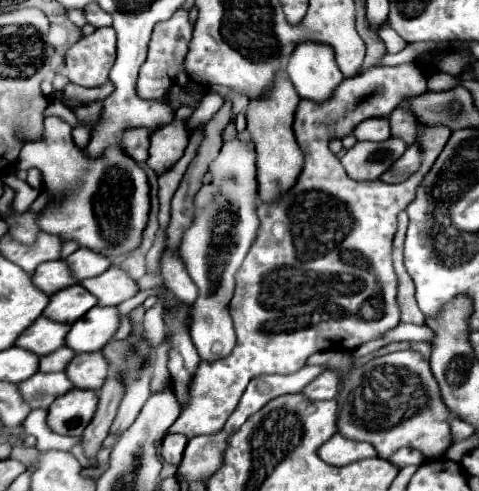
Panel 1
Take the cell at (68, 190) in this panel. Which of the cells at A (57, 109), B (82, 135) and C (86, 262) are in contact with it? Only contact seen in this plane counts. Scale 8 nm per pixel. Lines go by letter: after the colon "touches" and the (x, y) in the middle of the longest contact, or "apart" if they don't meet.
A: touches (61, 119)
B: touches (73, 141)
C: touches (96, 251)

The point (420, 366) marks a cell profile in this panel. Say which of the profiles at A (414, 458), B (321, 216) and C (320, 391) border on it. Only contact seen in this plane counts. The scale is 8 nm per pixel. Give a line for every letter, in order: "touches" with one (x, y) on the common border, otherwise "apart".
A: touches (411, 447)
B: touches (325, 350)
C: touches (340, 379)

